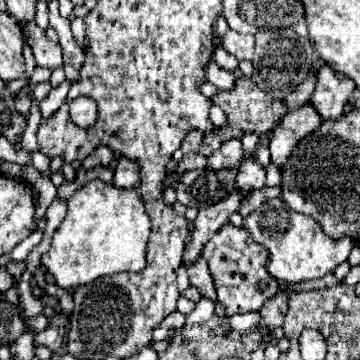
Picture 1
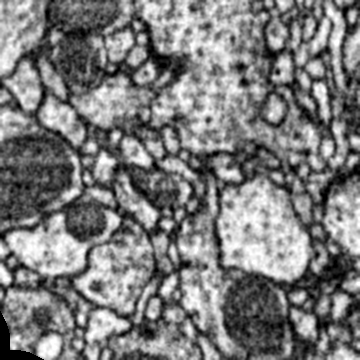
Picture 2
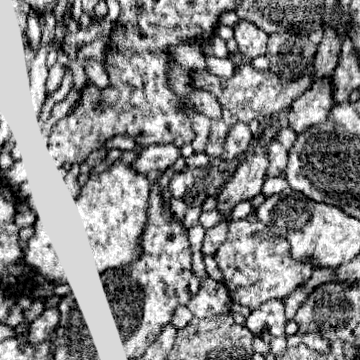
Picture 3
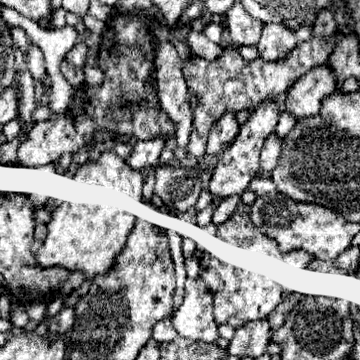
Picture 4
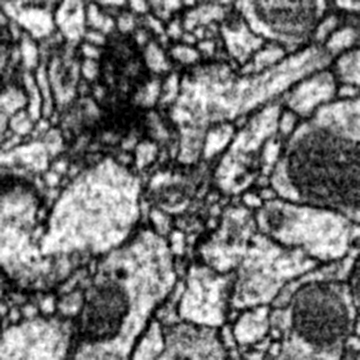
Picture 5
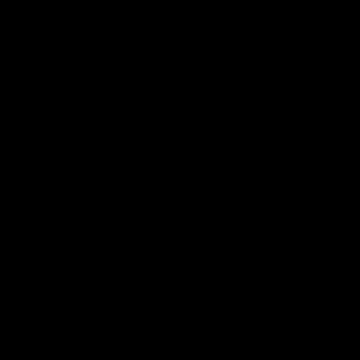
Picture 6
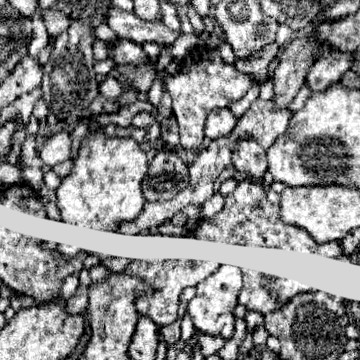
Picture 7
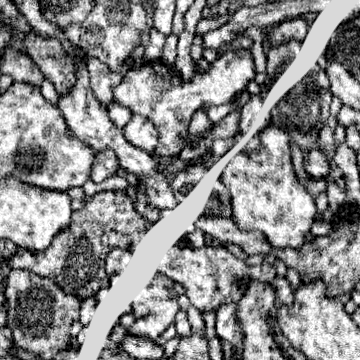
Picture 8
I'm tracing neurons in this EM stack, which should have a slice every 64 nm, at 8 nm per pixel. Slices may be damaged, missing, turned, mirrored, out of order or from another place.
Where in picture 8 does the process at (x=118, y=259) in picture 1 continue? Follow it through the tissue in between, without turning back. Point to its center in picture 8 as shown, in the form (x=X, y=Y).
(x=266, y=196)

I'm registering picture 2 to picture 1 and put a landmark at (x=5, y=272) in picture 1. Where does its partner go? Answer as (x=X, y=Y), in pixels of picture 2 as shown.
(x=354, y=272)

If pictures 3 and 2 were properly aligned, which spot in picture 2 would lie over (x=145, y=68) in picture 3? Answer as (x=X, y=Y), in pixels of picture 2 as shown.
(x=223, y=72)

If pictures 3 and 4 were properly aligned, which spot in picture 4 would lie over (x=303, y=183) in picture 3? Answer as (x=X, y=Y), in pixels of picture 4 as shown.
(x=290, y=184)

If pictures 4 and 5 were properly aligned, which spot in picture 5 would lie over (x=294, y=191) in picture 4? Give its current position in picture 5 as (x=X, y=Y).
(x=293, y=196)

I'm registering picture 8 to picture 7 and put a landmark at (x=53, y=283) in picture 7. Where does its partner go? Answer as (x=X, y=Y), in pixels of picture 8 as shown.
(x=310, y=281)

